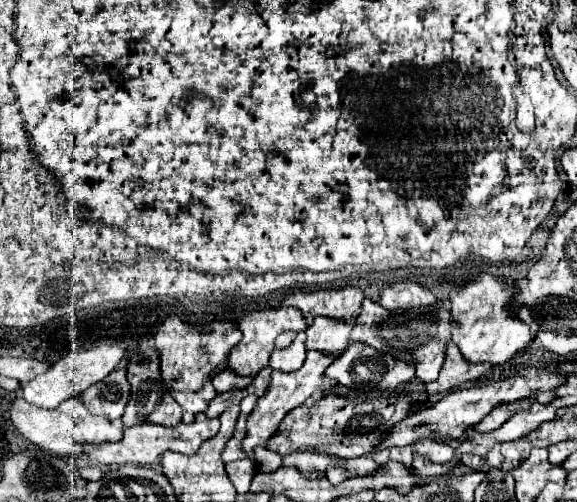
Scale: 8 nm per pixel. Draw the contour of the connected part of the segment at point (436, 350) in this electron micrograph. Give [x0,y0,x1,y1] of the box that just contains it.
[350,299,454,383]

